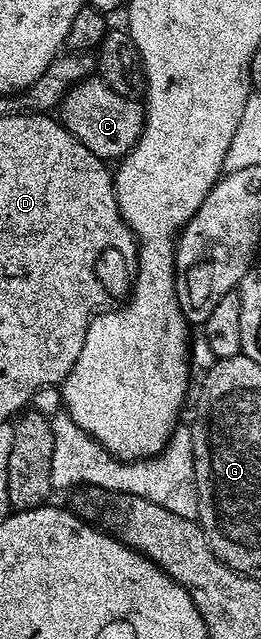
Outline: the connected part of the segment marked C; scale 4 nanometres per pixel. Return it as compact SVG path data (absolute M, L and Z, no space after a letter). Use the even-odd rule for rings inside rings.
M97 75L84 78L68 90L64 99L58 104L56 117L77 141L84 143L84 147L88 147L88 151L92 151L92 155L96 155L101 161L107 163L117 162L129 153L130 148L140 139L142 128L146 122L144 105L141 100L120 95L120 91L112 91L112 87L108 87L108 83L104 83L102 78Z

